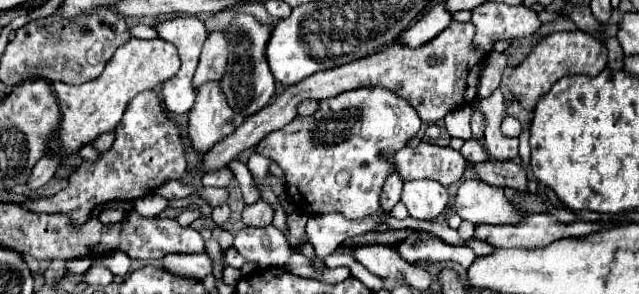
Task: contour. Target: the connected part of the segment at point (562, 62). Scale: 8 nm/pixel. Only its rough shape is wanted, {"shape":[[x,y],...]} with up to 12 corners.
{"shape":[[583,30],[537,42],[513,70],[515,100],[533,110],[559,78],[597,76],[607,48]]}

